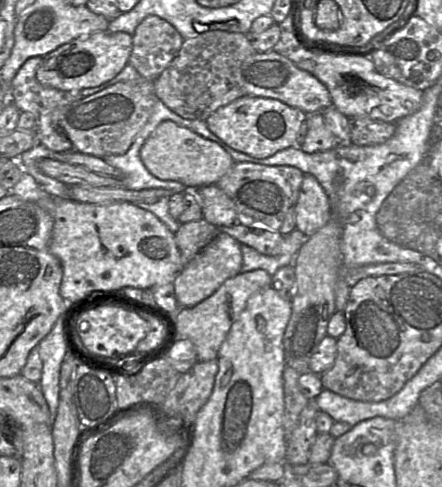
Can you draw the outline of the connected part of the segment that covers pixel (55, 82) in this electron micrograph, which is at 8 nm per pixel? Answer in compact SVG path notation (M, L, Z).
M95 32L65 43L42 57L37 80L46 87L62 91L81 91L97 87L114 78L128 63L133 36L126 32Z

